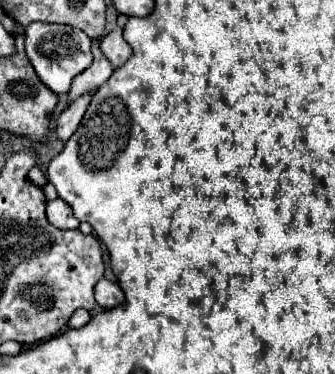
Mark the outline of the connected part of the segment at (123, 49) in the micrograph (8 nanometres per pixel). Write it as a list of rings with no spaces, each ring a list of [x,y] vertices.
[[[114,28],[112,32],[108,32],[102,40],[100,40],[100,48],[102,48],[102,54],[110,60],[112,68],[120,68],[130,56],[132,56],[132,50],[130,46],[126,44],[126,40],[122,38],[122,28]]]

